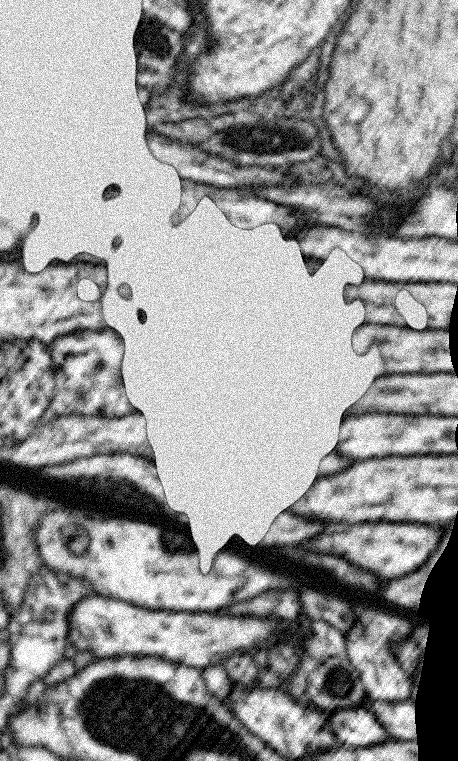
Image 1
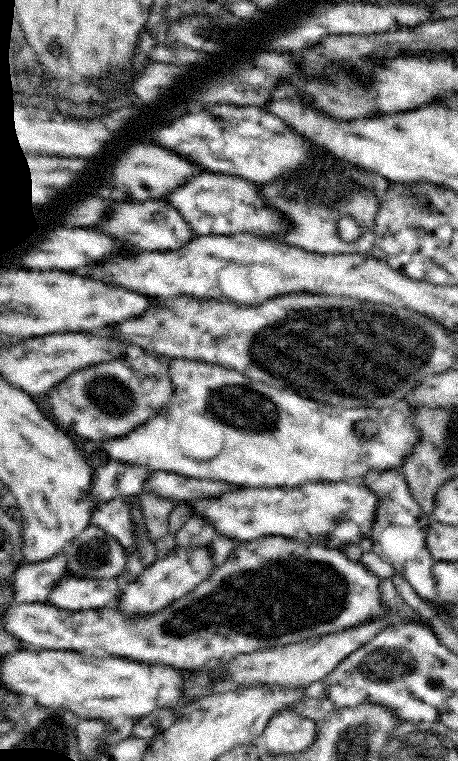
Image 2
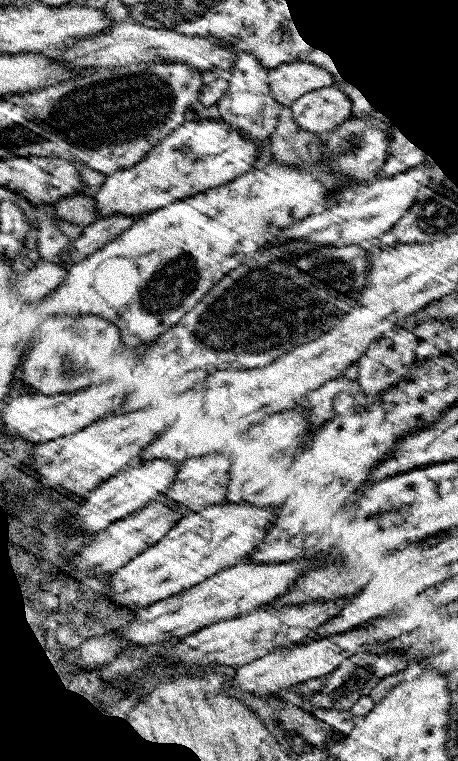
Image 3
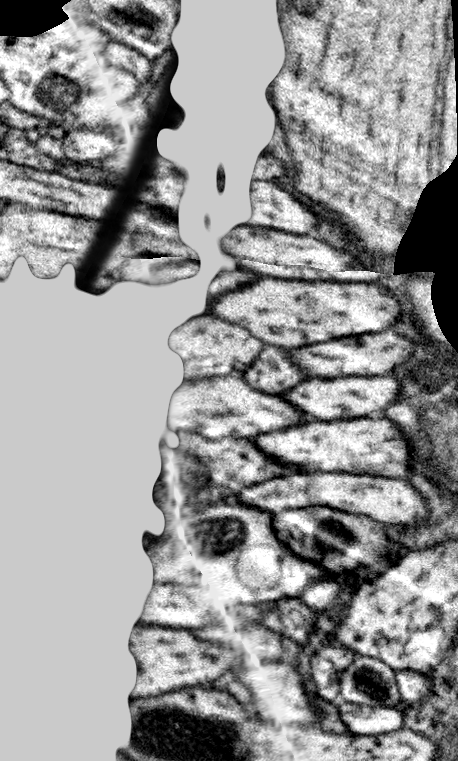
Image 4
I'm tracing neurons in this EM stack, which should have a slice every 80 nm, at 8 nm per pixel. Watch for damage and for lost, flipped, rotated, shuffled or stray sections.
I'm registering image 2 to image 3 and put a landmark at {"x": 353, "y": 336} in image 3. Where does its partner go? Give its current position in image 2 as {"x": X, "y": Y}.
{"x": 393, "y": 290}

